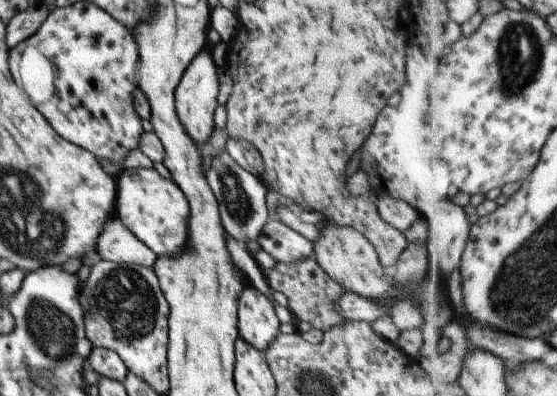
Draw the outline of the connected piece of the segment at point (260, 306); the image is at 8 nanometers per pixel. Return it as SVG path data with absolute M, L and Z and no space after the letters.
M250 284L241 289L236 317L238 336L261 353L279 332L272 302Z

